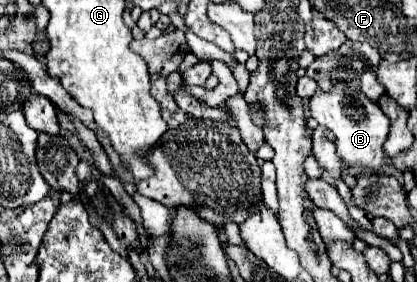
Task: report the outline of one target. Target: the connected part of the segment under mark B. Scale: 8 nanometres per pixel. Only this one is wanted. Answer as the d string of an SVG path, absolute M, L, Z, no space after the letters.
M333 77L333 87L329 91L317 89L315 95L309 99L311 115L317 119L319 125L331 129L335 133L335 145L339 157L351 169L373 169L381 171L383 165L383 143L389 133L389 117L381 111L381 107L371 101L365 93L357 89L357 85L349 85L347 81Z

